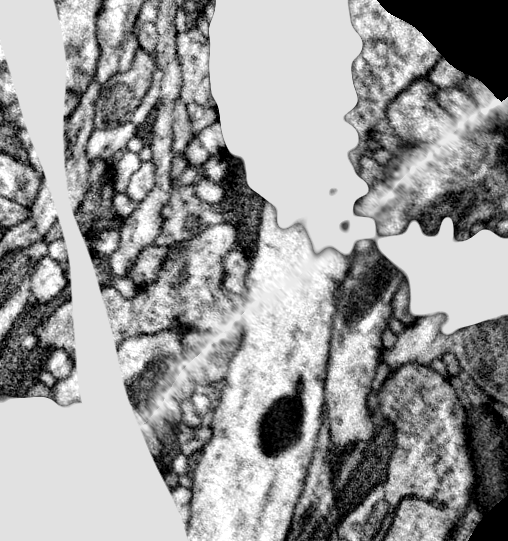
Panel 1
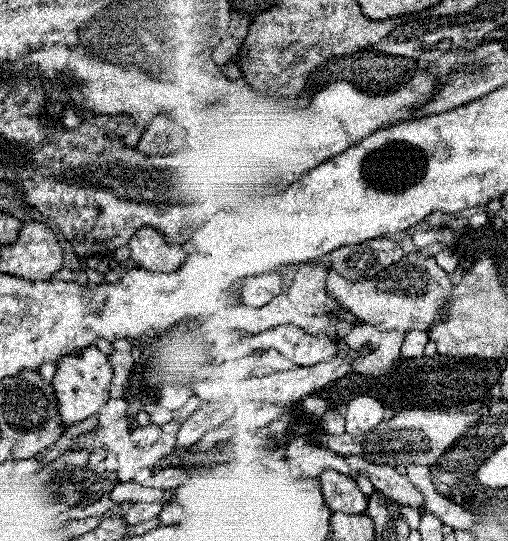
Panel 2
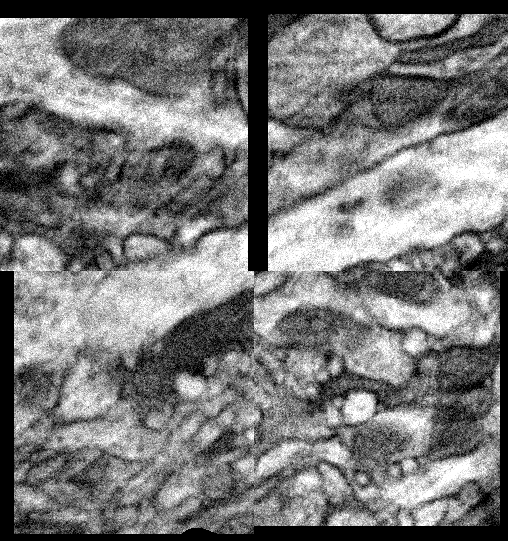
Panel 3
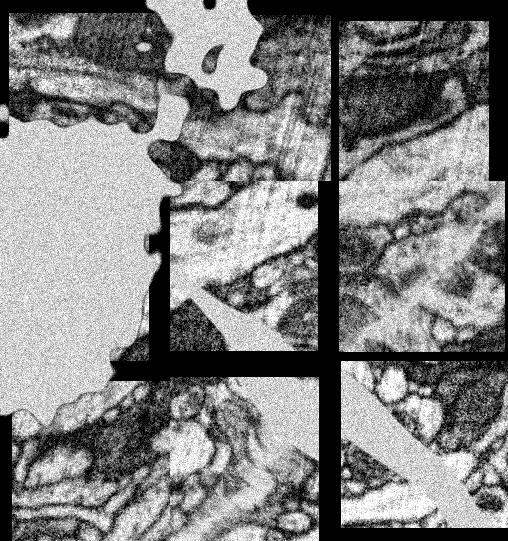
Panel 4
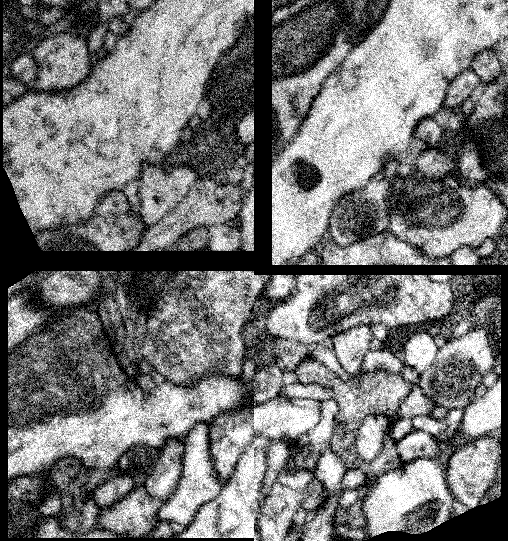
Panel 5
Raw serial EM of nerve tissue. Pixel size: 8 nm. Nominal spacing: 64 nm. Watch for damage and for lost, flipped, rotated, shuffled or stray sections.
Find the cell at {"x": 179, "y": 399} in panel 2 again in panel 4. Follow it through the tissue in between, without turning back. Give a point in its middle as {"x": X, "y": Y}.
{"x": 180, "y": 447}

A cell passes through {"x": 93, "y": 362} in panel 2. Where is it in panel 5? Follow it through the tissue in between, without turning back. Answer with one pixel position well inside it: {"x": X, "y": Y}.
{"x": 161, "y": 190}

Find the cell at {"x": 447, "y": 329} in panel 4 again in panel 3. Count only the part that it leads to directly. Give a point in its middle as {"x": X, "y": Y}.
{"x": 415, "y": 342}

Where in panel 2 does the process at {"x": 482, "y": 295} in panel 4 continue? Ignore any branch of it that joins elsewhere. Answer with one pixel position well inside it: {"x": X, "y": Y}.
{"x": 415, "y": 295}

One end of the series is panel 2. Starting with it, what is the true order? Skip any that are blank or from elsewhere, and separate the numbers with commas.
2, 1, 3, 5, 4

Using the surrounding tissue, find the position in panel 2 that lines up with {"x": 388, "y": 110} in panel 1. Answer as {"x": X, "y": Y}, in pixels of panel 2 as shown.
{"x": 51, "y": 277}

